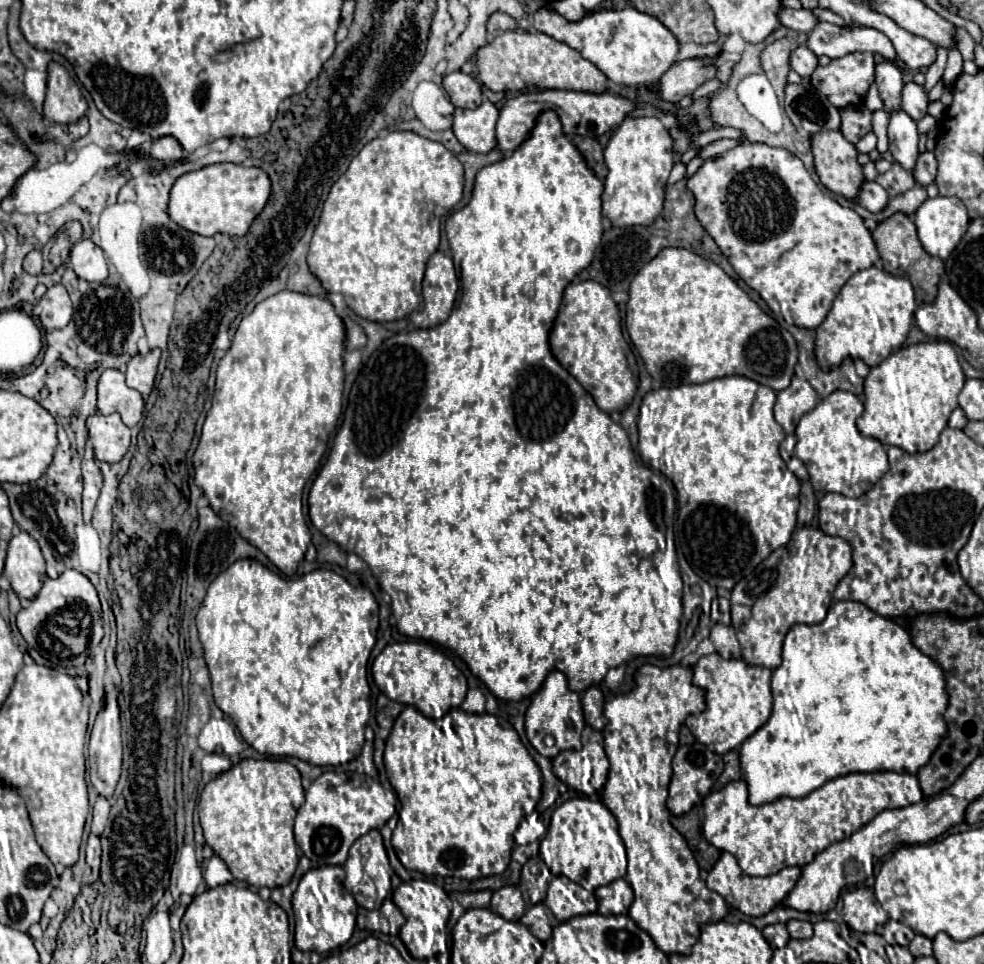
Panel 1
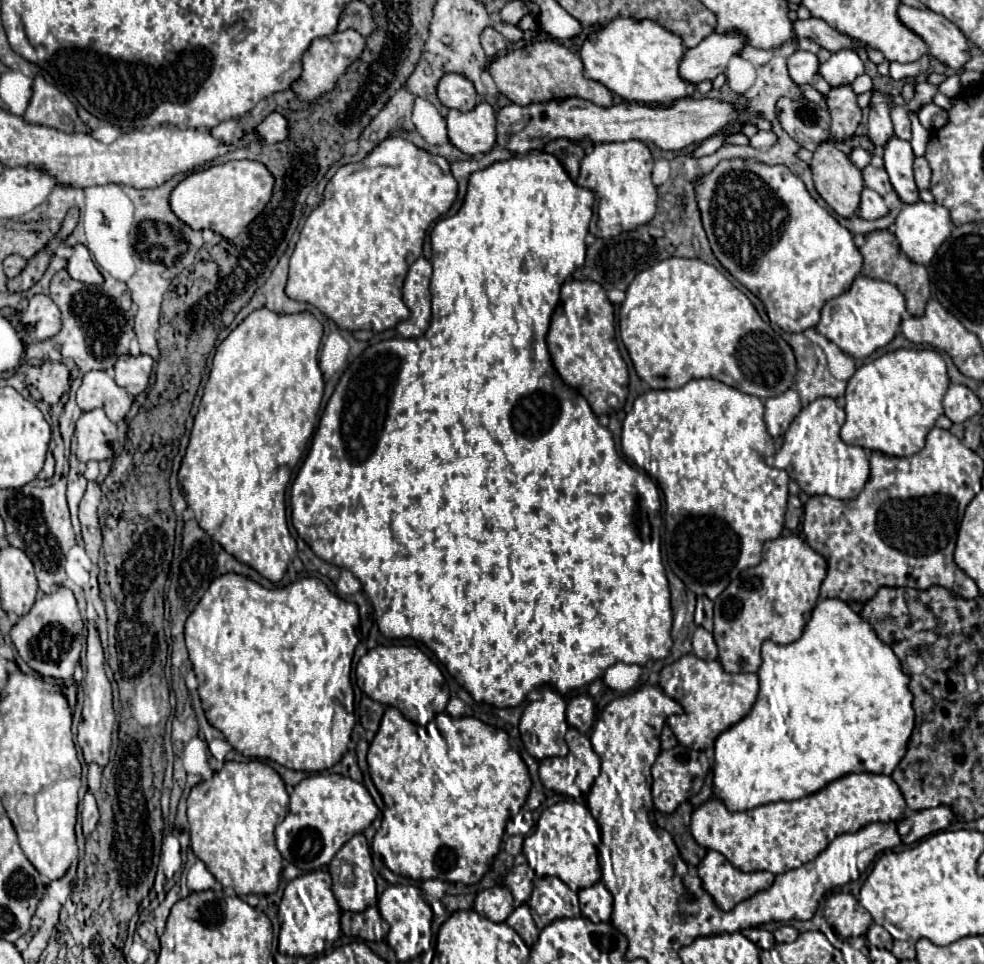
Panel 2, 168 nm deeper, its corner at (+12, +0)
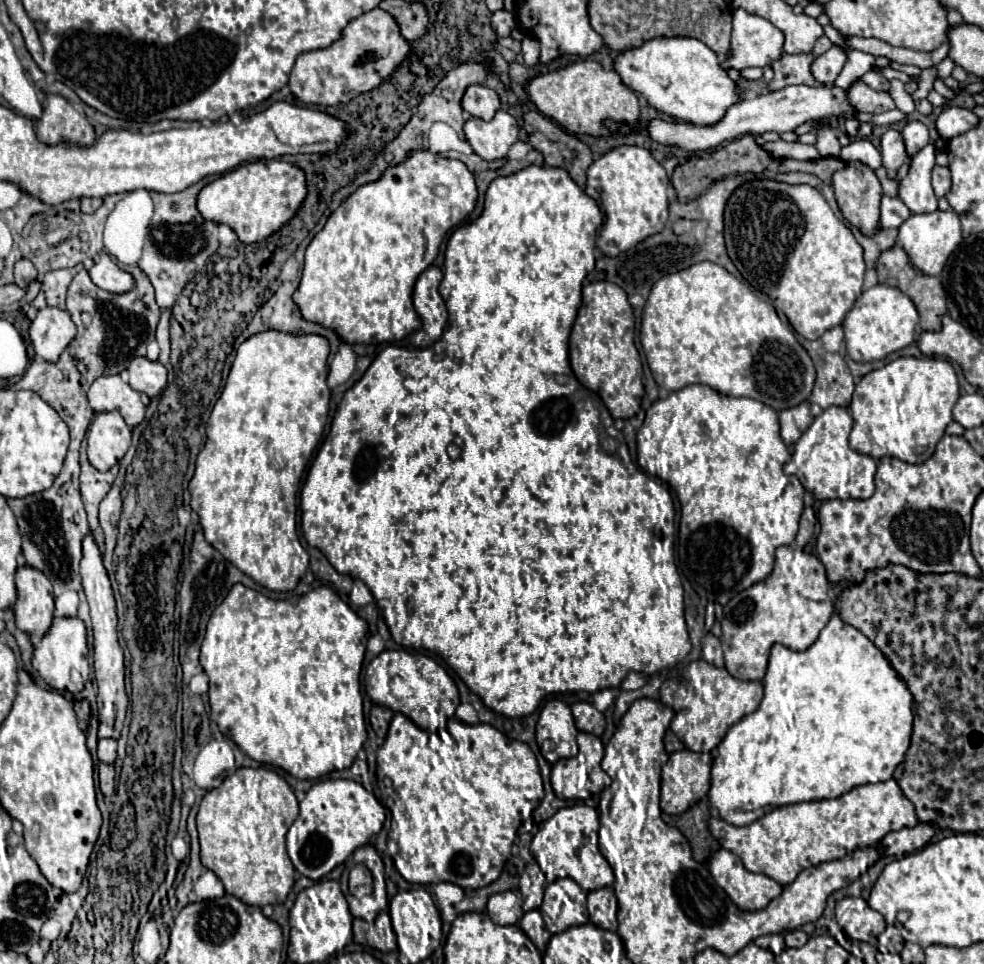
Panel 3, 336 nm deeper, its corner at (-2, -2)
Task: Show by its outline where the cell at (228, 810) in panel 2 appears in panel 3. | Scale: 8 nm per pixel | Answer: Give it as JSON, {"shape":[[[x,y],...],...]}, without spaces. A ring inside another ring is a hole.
{"shape":[[[237,768],[235,774],[227,776],[219,788],[209,790],[199,804],[197,832],[201,844],[201,864],[215,872],[215,876],[223,882],[225,892],[235,896],[243,904],[259,908],[267,904],[283,904],[295,882],[295,868],[287,858],[285,834],[297,816],[297,798],[279,774],[267,768]]]}

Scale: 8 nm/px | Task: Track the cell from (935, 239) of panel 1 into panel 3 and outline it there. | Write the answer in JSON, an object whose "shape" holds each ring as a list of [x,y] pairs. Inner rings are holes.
{"shape":[[[935,210],[931,214],[913,214],[909,220],[905,220],[899,226],[899,236],[897,236],[897,244],[901,244],[901,248],[907,252],[911,264],[921,270],[925,276],[939,276],[947,258],[951,256],[951,252],[957,248],[957,244],[961,242],[961,224],[959,224],[959,216],[953,210],[941,212]]]}

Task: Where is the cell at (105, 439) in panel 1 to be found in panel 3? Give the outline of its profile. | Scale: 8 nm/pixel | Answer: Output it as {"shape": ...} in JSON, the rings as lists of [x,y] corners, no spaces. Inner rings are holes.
{"shape":[[[117,410],[95,414],[87,432],[87,456],[93,468],[107,472],[127,452],[131,444],[131,428]]]}

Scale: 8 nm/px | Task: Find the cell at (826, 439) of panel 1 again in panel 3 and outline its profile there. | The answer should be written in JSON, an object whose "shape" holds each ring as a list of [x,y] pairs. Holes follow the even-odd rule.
{"shape":[[[831,406],[823,410],[821,416],[813,420],[813,424],[803,432],[799,442],[795,444],[795,452],[789,464],[785,464],[783,472],[789,476],[797,476],[805,490],[809,490],[817,500],[833,500],[833,498],[871,498],[875,492],[875,470],[877,462],[871,456],[863,456],[849,448],[849,432],[853,428],[853,418],[847,408]]]}

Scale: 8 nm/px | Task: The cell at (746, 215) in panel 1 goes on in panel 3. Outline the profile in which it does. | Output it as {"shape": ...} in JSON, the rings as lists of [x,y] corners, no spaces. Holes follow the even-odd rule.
{"shape":[[[775,180],[745,182],[727,202],[725,242],[729,258],[741,276],[755,290],[767,294],[773,306],[787,316],[793,330],[807,340],[817,340],[825,330],[839,326],[861,294],[865,276],[863,248],[857,244],[851,230],[833,214],[823,194],[813,186],[791,186]]]}

